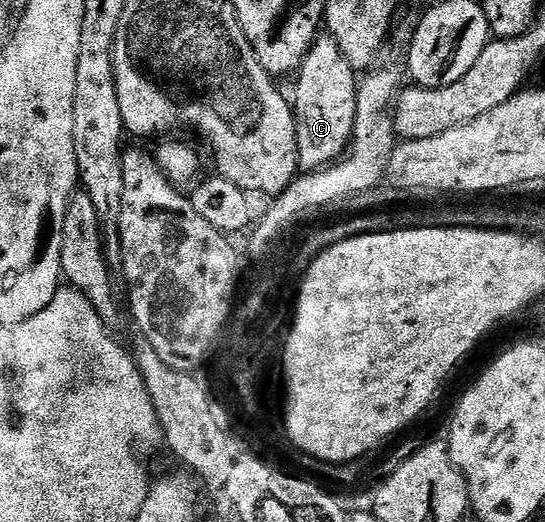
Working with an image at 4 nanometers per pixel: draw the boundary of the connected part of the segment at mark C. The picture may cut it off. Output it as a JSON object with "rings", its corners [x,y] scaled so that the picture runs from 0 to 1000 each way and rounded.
{"rings":[[[593,63],[565,90],[539,151],[538,211],[549,318],[558,330],[578,330],[615,312],[631,295],[644,264],[655,136],[626,102],[606,65]]]}

